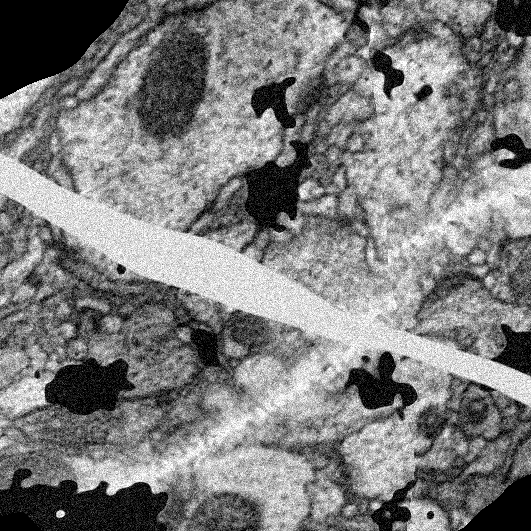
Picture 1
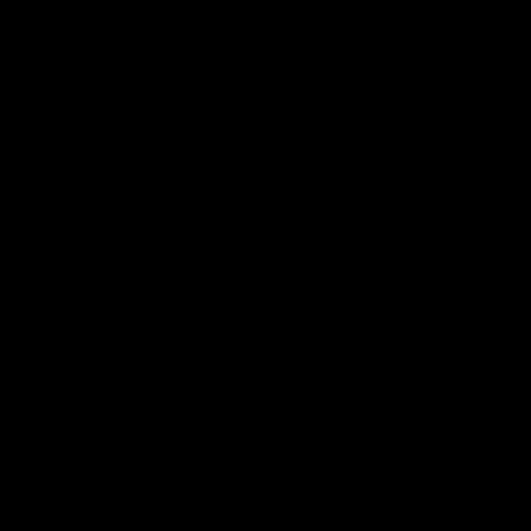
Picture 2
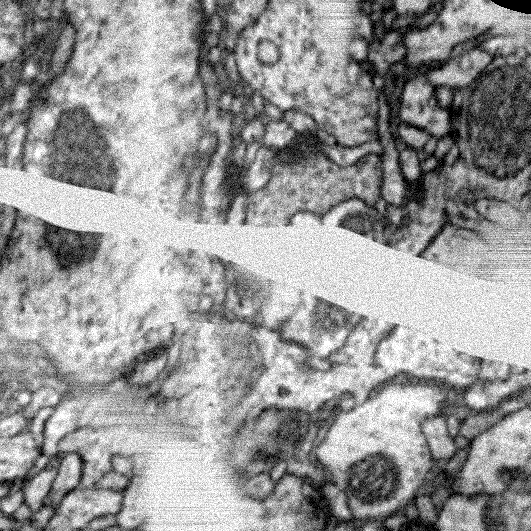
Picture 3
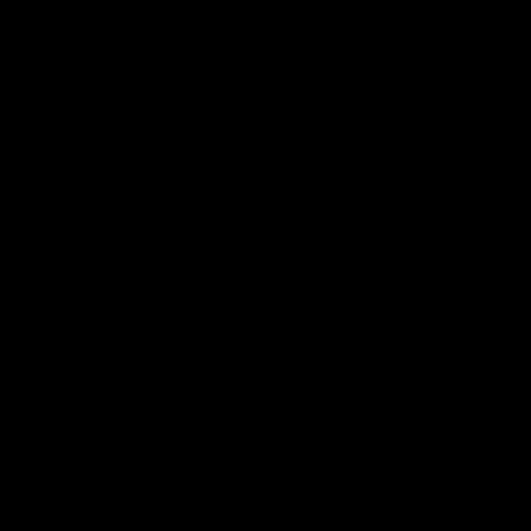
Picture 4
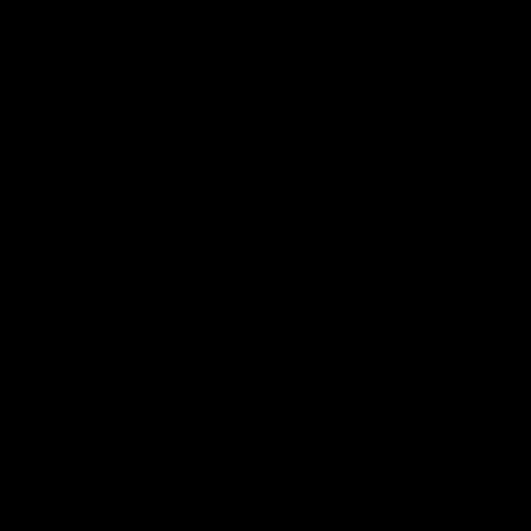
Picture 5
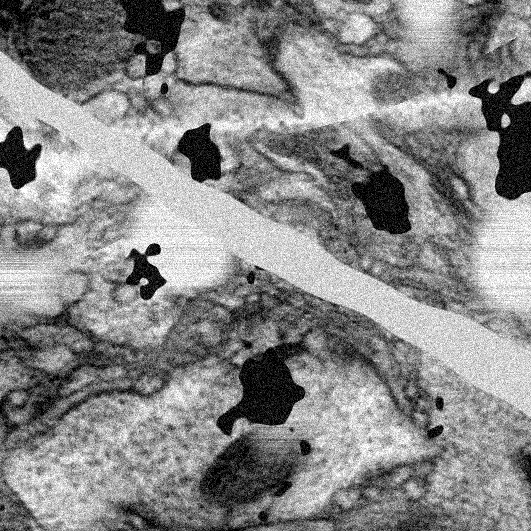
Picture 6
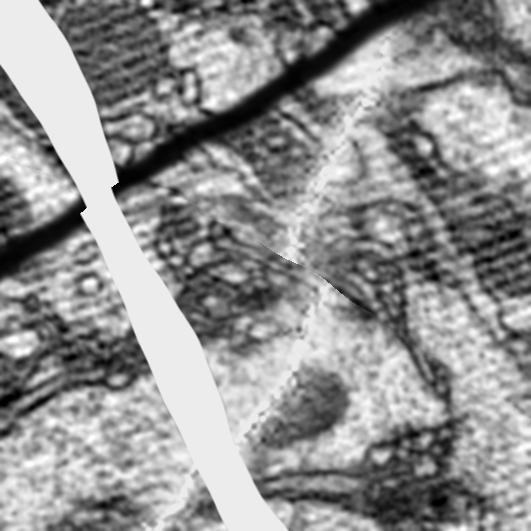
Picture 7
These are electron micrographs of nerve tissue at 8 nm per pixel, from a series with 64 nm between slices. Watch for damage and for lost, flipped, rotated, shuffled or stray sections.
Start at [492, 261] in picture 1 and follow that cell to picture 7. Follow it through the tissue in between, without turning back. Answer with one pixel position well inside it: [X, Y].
[120, 152]

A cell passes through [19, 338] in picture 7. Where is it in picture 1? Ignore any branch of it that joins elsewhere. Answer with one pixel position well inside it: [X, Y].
[347, 69]

